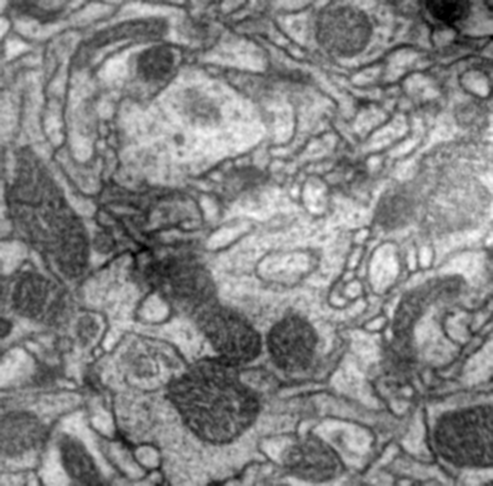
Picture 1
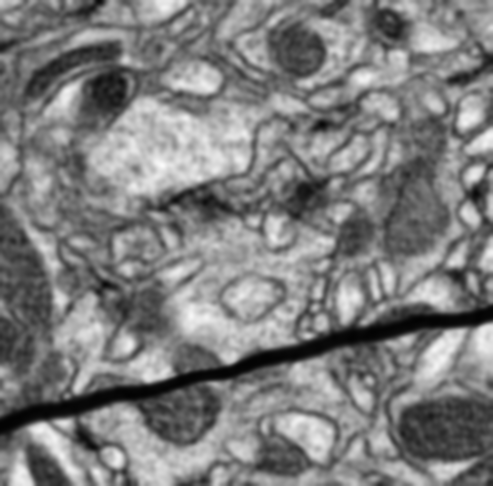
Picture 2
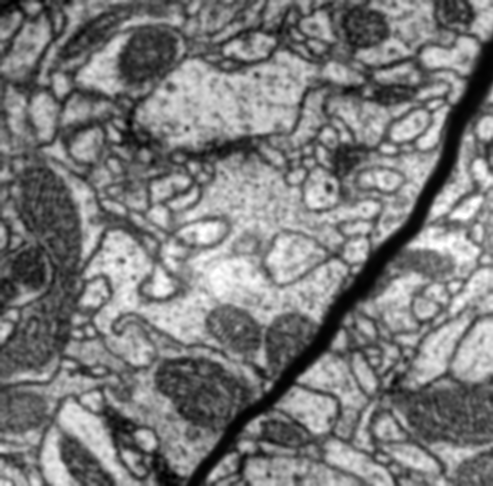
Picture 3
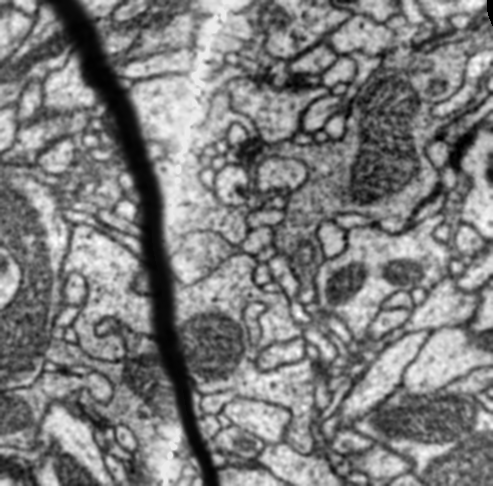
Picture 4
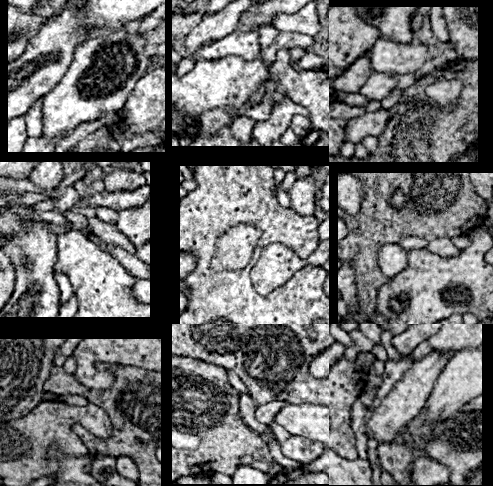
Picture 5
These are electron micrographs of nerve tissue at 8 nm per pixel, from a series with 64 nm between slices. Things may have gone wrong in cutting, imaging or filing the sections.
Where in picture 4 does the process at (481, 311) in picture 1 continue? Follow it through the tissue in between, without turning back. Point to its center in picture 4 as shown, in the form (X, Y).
(400, 300)

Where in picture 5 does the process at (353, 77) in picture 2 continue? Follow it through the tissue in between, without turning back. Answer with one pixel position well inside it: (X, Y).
(390, 57)

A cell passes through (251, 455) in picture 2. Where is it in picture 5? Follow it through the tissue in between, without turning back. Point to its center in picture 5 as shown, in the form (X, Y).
(299, 448)

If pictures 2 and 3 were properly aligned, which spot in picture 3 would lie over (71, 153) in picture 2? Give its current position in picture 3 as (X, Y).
(117, 106)

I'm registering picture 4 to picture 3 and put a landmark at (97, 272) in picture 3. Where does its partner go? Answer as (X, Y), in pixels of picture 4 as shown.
(72, 274)

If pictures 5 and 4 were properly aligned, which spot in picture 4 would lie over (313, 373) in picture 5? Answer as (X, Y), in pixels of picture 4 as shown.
(254, 368)

